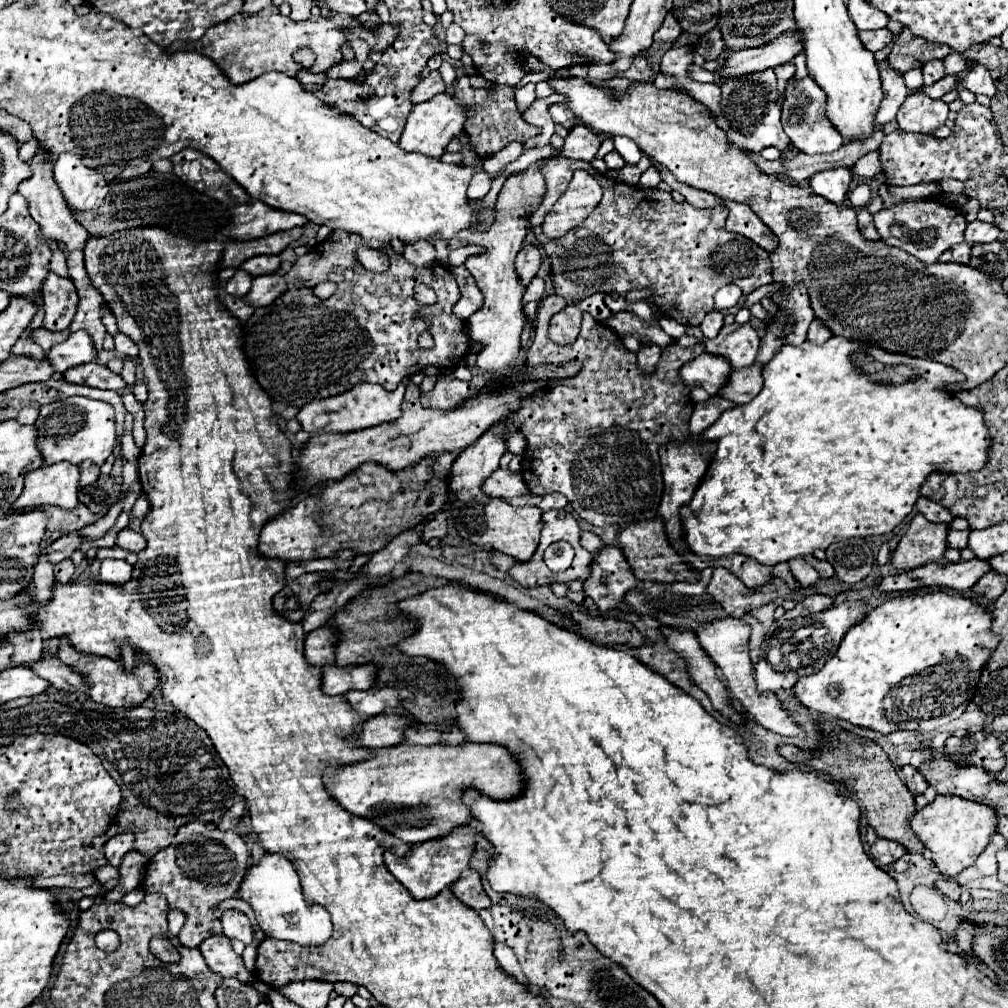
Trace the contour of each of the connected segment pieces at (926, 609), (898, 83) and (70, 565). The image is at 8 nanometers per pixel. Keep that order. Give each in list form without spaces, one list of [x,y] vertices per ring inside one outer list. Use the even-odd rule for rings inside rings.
[[[928,592],[922,596],[892,598],[876,606],[866,618],[850,628],[838,646],[834,658],[830,658],[822,670],[810,676],[802,676],[794,684],[794,696],[810,710],[842,718],[854,726],[870,728],[880,734],[894,730],[936,730],[954,718],[958,718],[972,698],[972,692],[980,680],[980,670],[986,664],[986,650],[994,648],[998,640],[990,632],[990,616],[982,606],[962,594]],[[926,672],[926,682],[918,682],[918,674]]]
[[[882,68],[880,70],[880,78],[882,78],[884,100],[880,104],[880,110],[874,114],[874,124],[876,126],[892,122],[896,118],[898,108],[906,100],[906,94],[908,94],[908,88],[906,88],[900,72],[896,72],[892,68]]]
[[[66,559],[60,564],[54,565],[54,576],[55,580],[60,580],[60,582],[70,582],[70,578],[74,576],[74,563],[71,559]]]

